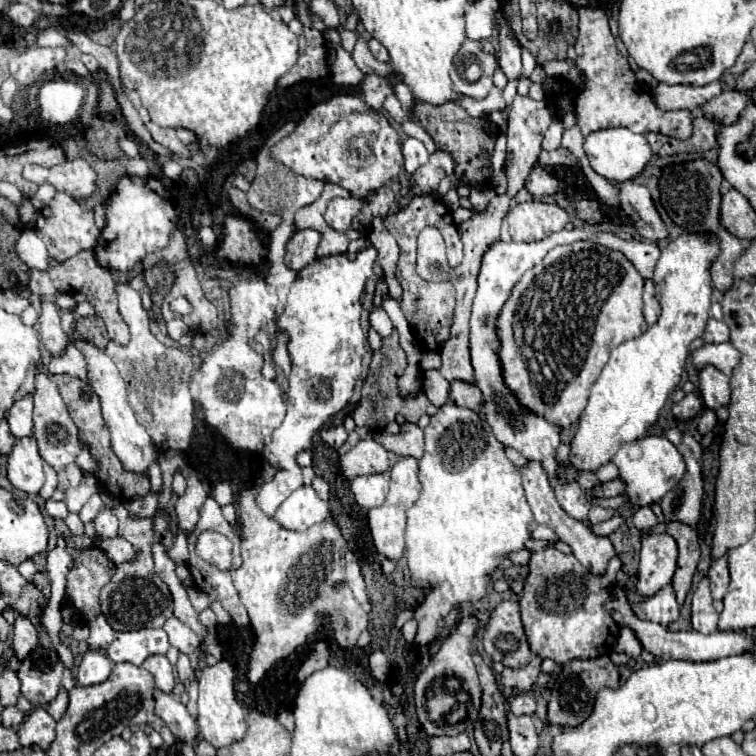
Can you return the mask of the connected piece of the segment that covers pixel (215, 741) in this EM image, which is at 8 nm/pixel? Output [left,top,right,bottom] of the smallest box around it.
[198,660,247,748]

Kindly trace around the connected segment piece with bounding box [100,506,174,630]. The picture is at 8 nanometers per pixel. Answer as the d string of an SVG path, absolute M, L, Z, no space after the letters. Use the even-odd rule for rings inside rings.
M124 506L112 508L120 522L120 532L124 532L126 540L136 544L136 558L132 562L124 562L118 566L112 580L102 588L100 602L102 602L102 614L108 618L108 624L114 630L142 630L142 628L162 628L164 622L172 616L172 594L168 594L168 586L160 580L160 576L152 570L152 554L150 544L154 542L152 534L152 520L134 522L128 518L128 512Z

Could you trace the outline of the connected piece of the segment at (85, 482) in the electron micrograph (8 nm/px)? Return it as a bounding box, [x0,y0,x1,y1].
[34,372,98,512]

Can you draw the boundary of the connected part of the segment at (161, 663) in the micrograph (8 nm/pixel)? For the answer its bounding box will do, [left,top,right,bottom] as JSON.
[142,654,176,694]

